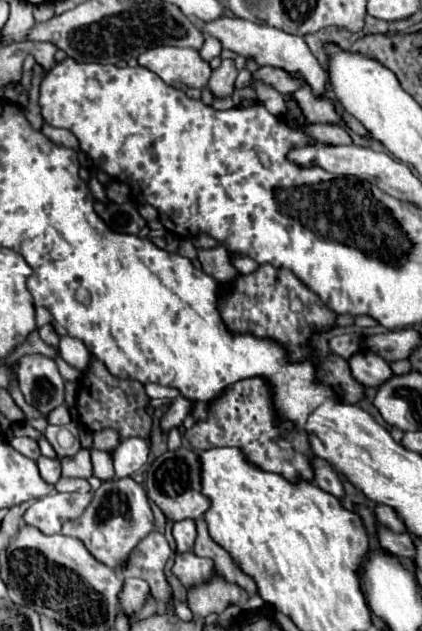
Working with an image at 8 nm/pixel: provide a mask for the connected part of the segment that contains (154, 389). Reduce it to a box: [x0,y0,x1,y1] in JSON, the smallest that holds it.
[146,383,178,399]

